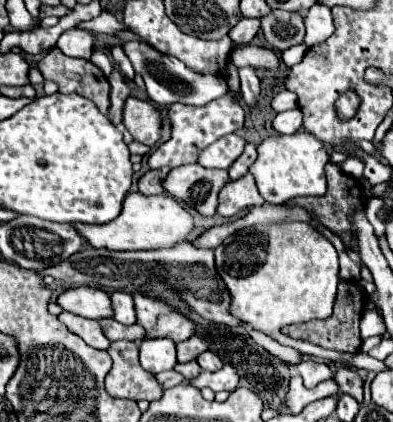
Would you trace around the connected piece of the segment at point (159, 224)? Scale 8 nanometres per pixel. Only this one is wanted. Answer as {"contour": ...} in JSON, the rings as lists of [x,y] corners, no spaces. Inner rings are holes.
{"contour":[[[139,192],[127,194],[123,200],[121,214],[107,224],[73,224],[77,234],[87,240],[93,248],[107,248],[113,252],[119,250],[157,250],[157,248],[171,248],[181,242],[193,228],[193,218],[187,210],[175,202],[167,194],[159,196],[143,196]]]}

